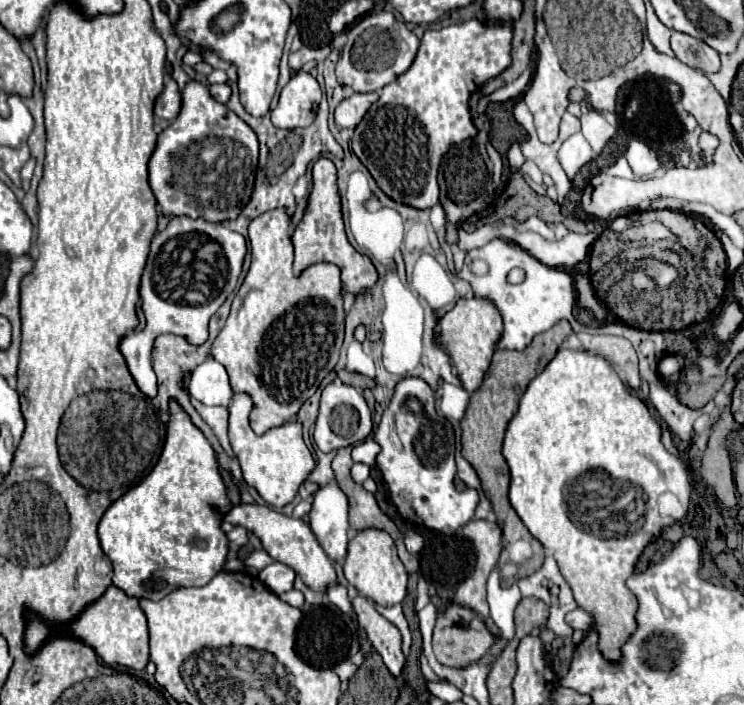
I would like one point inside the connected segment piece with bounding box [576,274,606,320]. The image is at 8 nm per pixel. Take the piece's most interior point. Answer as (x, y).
(586, 297)

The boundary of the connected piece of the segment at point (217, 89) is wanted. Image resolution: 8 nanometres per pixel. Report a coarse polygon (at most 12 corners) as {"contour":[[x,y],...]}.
{"contour":[[212,84],[210,94],[226,104],[232,96],[228,84]]}

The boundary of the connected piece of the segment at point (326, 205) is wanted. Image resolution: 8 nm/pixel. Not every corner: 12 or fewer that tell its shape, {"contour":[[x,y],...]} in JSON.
{"contour":[[314,164],[308,210],[292,234],[294,270],[332,262],[344,292],[376,284],[346,238],[336,166]]}

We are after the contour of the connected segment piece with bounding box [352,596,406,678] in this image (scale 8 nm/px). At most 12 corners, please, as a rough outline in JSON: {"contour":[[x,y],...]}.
{"contour":[[356,596],[352,604],[374,650],[394,678],[404,670],[402,634]]}

